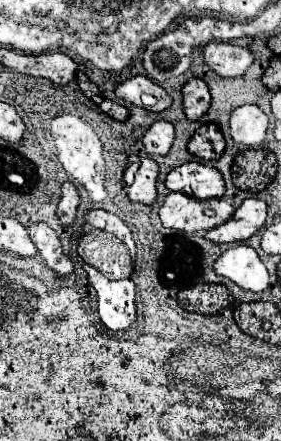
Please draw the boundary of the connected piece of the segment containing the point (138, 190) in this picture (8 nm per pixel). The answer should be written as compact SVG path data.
M136 156L141 165L139 165L139 171L135 173L135 181L125 187L127 191L127 197L131 201L139 201L139 203L153 203L157 193L155 193L155 179L157 179L157 163L151 159L151 157L139 157Z

